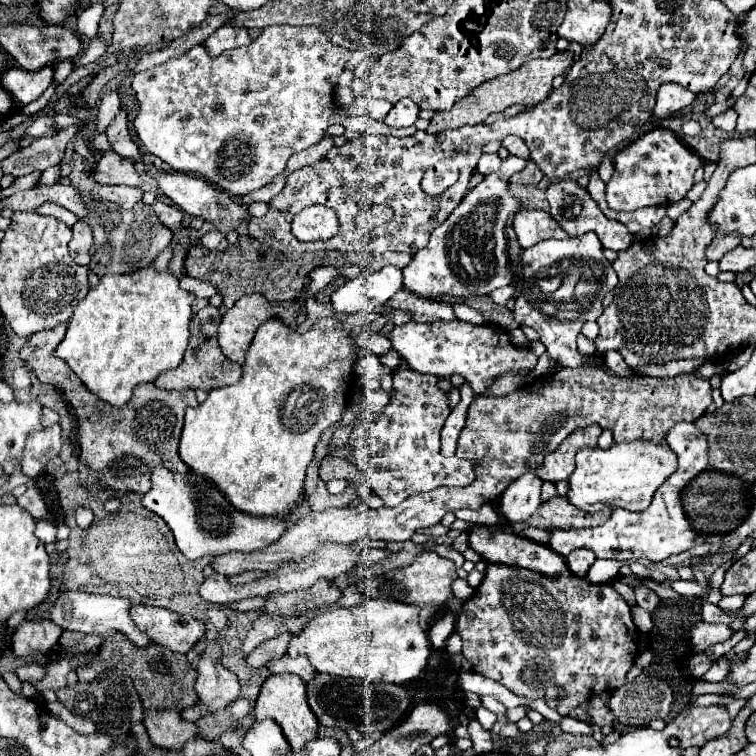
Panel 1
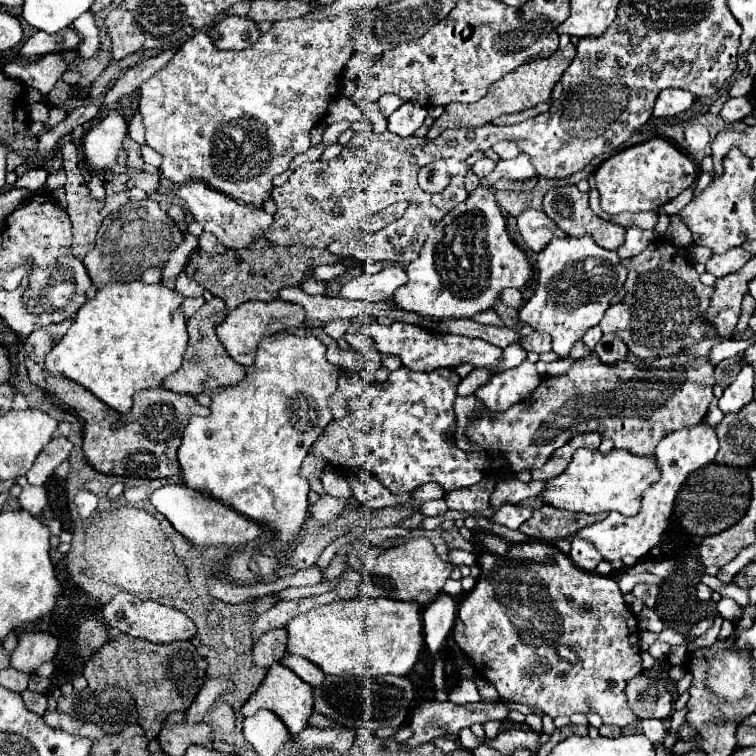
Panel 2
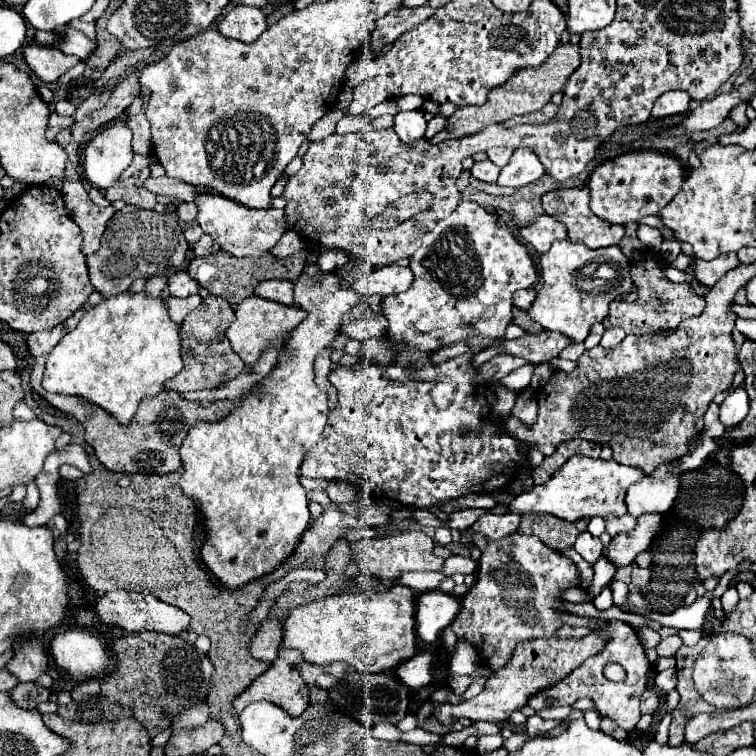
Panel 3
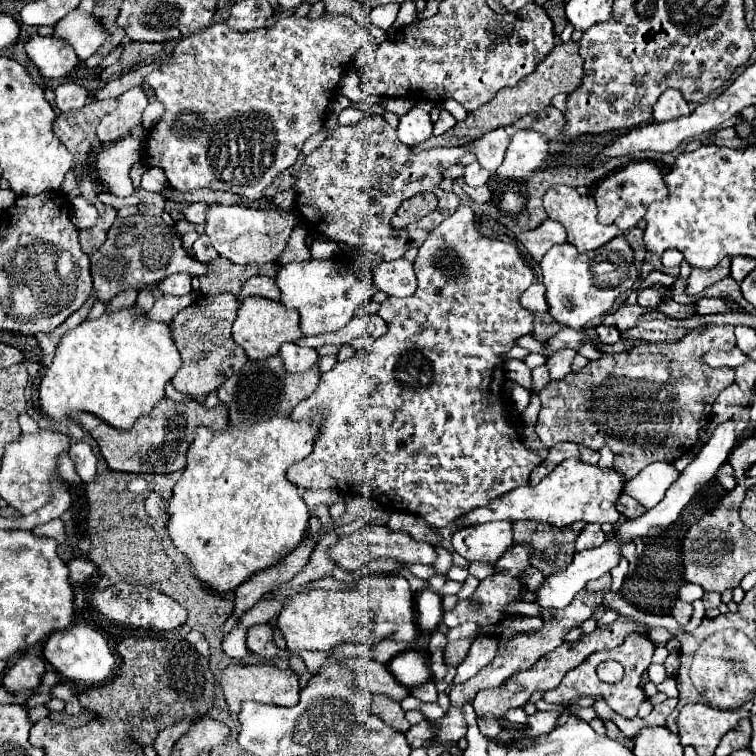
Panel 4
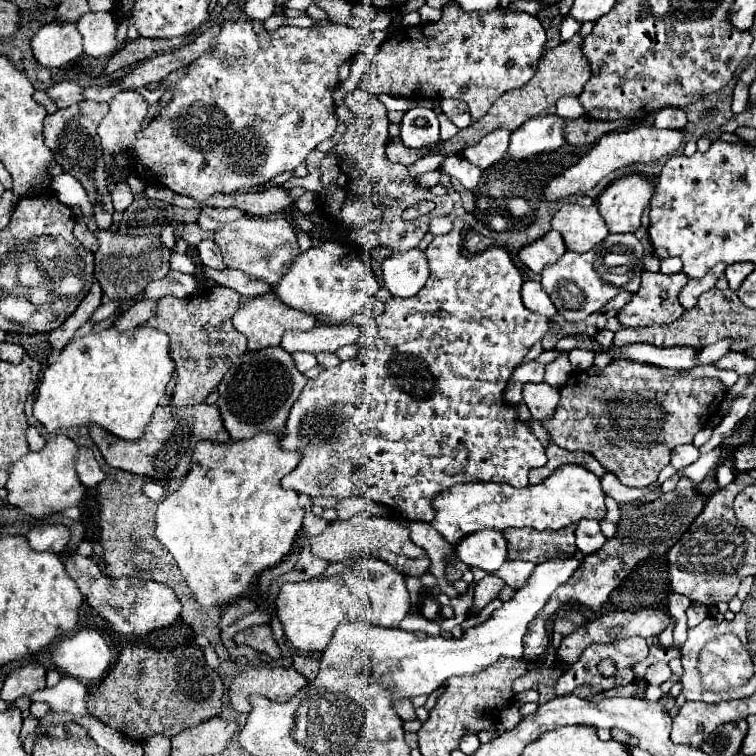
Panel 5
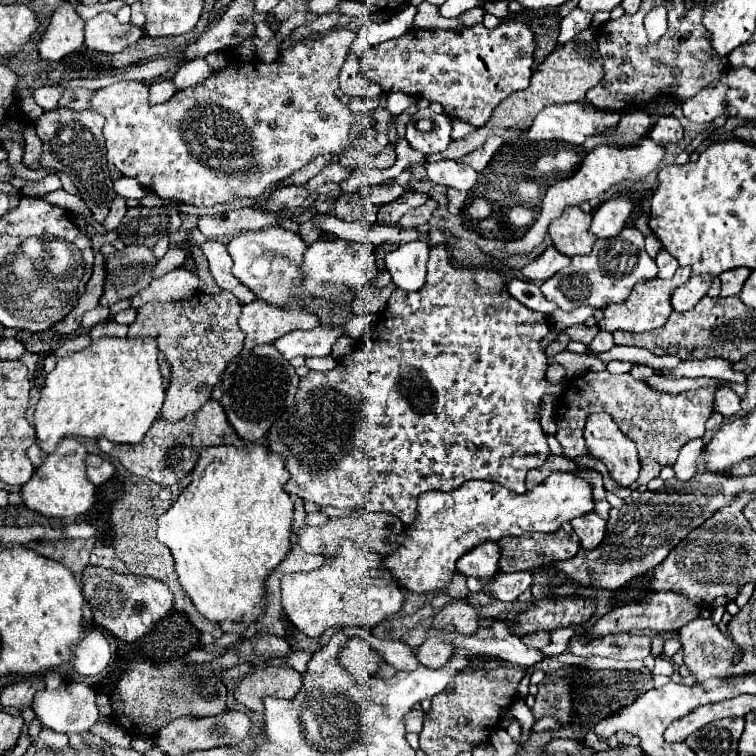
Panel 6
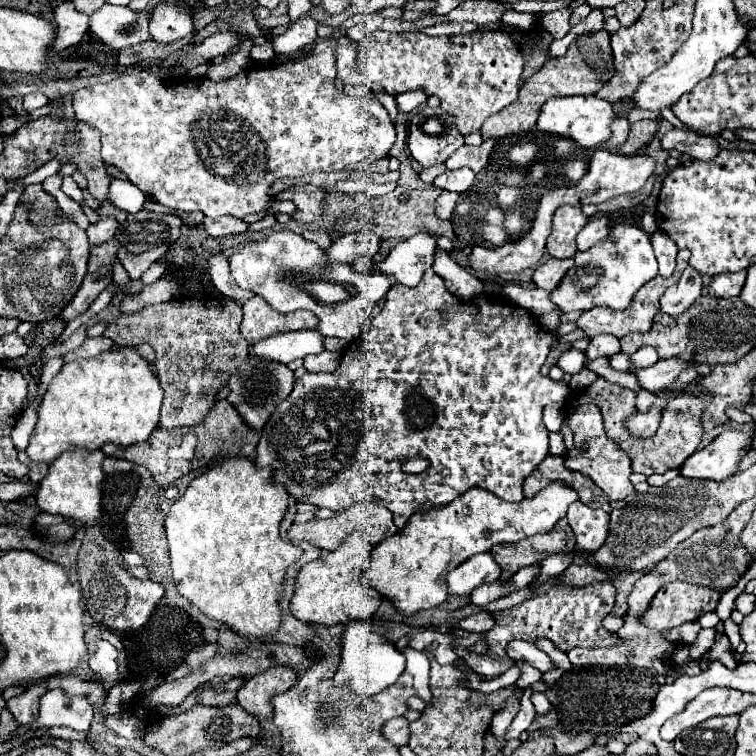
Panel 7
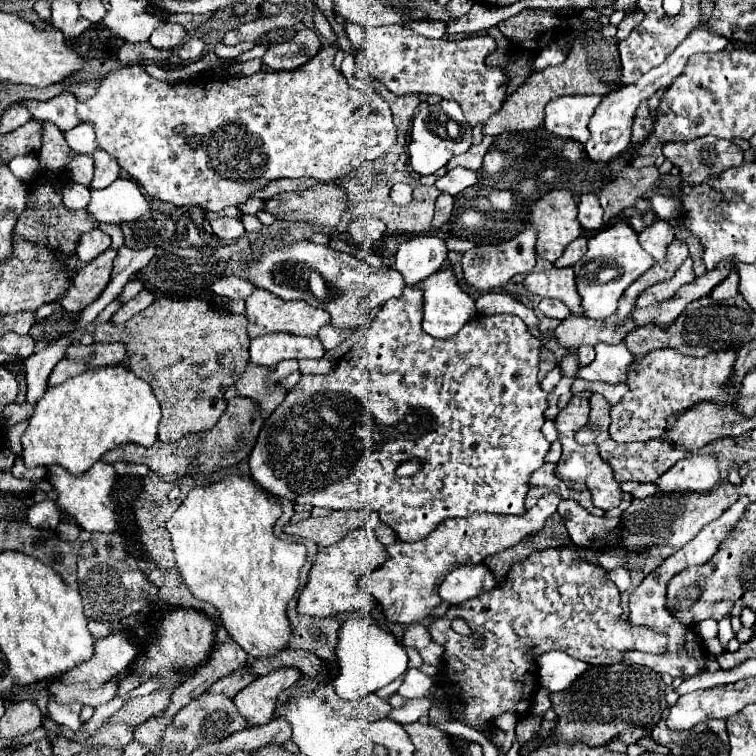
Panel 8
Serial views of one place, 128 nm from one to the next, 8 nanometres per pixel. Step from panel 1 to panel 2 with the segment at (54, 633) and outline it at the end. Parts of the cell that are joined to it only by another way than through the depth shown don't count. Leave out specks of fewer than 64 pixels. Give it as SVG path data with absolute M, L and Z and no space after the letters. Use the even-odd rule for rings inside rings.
M26 632L20 636L18 648L12 652L10 666L28 674L34 674L34 670L52 660L58 650L58 640L48 632Z

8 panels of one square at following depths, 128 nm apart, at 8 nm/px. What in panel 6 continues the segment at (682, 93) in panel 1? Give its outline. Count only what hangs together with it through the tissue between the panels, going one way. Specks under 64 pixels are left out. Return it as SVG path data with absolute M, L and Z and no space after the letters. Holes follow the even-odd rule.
M662 116L650 132L650 138L660 146L676 142L676 136L682 136L682 126L674 116Z

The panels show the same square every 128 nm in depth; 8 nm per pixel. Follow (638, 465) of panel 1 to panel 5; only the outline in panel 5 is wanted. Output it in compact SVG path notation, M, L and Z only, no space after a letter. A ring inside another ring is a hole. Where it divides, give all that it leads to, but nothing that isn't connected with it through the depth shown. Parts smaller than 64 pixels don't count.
M560 466L552 476L536 486L524 490L512 488L510 484L498 482L470 482L442 490L432 500L434 518L430 526L452 546L444 556L446 566L456 564L456 546L462 538L478 530L506 530L506 528L534 528L534 530L560 530L570 524L576 524L582 518L602 520L606 516L604 506L606 494L600 486L600 480L584 470L582 466Z

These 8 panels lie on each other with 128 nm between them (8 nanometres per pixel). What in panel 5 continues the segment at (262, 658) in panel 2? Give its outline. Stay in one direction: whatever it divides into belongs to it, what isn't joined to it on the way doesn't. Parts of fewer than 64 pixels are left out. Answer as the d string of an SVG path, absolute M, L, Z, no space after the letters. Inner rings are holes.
M260 624L260 626L250 626L242 632L238 632L238 636L234 638L236 644L248 644L252 646L254 650L260 650L272 658L278 658L280 656L280 648L272 636L272 628L268 624Z

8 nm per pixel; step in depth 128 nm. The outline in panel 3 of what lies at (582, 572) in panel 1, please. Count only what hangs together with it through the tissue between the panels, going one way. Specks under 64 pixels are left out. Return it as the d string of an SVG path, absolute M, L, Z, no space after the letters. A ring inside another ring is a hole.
M582 532L574 544L574 550L590 564L594 564L600 558L600 550L602 550L602 542L600 538L592 536L590 532Z

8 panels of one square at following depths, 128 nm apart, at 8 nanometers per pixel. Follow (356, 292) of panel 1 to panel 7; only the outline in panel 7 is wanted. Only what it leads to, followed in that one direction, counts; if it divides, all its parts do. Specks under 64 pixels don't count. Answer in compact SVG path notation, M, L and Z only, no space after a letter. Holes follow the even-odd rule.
M426 232L414 234L396 244L396 248L382 264L378 264L378 268L380 272L394 276L404 286L416 286L422 280L422 274L434 264L436 248L438 244L434 236Z

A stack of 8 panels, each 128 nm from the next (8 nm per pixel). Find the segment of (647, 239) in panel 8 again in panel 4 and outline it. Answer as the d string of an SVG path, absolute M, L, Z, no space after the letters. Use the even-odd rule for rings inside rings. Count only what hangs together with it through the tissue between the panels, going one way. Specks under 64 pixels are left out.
M666 250L664 252L664 258L662 258L662 264L666 268L672 268L672 266L680 266L682 260L684 260L684 256L678 250Z

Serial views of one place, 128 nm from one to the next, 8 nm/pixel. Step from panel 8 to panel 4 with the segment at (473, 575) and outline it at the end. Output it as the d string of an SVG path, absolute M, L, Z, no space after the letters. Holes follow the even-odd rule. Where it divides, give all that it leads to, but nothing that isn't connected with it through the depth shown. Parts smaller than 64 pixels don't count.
M486 522L484 526L466 526L460 528L452 538L454 550L468 562L496 564L500 556L512 546L512 522Z

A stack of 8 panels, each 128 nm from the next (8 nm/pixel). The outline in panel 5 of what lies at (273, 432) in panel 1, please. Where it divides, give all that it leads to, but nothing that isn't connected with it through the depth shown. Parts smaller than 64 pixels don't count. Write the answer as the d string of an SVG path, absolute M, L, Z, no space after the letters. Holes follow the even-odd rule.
M324 242L322 246L310 248L296 258L288 274L284 274L284 278L276 286L276 294L290 308L300 308L302 312L312 316L324 314L338 324L362 312L362 308L374 298L378 288L380 284L372 268L364 260L350 254L338 242ZM260 432L256 434L254 438L250 440L238 440L238 442L228 442L228 444L216 444L216 442L198 442L196 444L196 450L194 450L194 456L192 456L192 466L190 466L190 472L188 476L184 478L182 486L168 498L164 498L158 506L158 512L156 512L156 538L170 550L170 554L176 558L176 564L186 580L186 584L190 586L196 602L202 606L202 608L214 608L214 606L226 606L226 604L232 604L236 602L238 598L242 598L244 594L248 594L248 590L252 588L252 582L256 580L256 576L276 564L280 564L288 552L292 550L292 544L298 536L298 530L302 526L302 516L304 516L304 508L300 506L300 496L294 492L294 490L284 490L280 486L280 480L292 472L300 460L300 454L296 452L286 452L278 446L278 440L280 436L272 434L272 432Z

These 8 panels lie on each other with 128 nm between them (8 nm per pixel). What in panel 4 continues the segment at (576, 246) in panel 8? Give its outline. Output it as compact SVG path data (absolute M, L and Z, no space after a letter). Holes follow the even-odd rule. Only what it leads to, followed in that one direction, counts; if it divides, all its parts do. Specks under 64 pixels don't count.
M630 162L626 168L616 170L610 176L606 176L604 180L600 180L598 186L594 188L592 196L598 204L598 222L614 224L622 232L626 232L644 218L650 202L656 202L656 200L668 196L668 188L664 186L662 170L654 162Z

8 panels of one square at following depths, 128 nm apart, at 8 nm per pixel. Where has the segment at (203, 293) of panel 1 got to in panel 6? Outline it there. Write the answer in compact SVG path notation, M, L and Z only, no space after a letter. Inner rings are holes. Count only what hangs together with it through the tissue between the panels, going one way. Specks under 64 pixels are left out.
M176 268L168 274L164 274L162 278L152 280L148 288L140 290L140 294L136 294L130 300L130 308L138 310L140 306L144 306L148 302L184 300L184 298L190 298L196 290L198 290L198 276L184 268Z

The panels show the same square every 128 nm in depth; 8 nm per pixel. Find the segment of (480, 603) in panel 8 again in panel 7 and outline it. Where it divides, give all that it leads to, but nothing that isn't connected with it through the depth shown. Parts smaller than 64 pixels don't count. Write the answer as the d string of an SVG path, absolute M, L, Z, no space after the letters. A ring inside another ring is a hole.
M550 576L546 582L538 582L536 578L530 582L532 588L532 598L526 602L520 602L518 606L512 606L508 610L498 610L492 612L494 626L488 632L468 632L460 626L452 628L454 640L452 646L456 646L456 654L470 666L472 672L480 674L482 678L490 680L500 674L504 674L508 668L514 666L512 658L506 654L506 646L512 640L526 640L526 642L536 642L538 638L548 638L558 650L568 652L576 646L582 648L602 648L602 646L616 646L622 640L608 632L602 626L602 618L608 616L614 608L614 596L616 590L612 590L612 584L598 584L594 582L585 586L572 586L564 584L558 580L558 576ZM478 640L486 640L488 652L484 654L474 654L470 646Z

